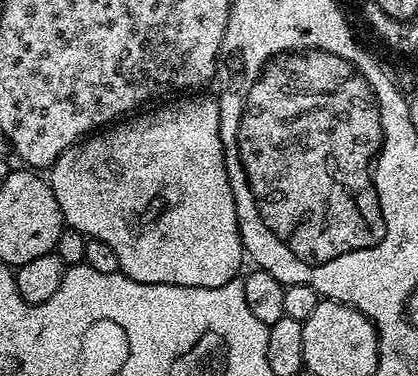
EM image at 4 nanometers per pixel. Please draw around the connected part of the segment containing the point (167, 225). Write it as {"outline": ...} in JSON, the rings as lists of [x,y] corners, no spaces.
{"outline":[[[190,94],[185,98],[174,98],[169,101],[167,108],[158,108],[155,112],[143,111],[141,114],[131,115],[97,134],[91,134],[80,144],[73,144],[48,169],[48,179],[52,186],[52,194],[56,194],[56,202],[60,202],[62,219],[69,227],[80,230],[92,240],[108,242],[116,254],[118,271],[122,275],[132,278],[136,282],[145,284],[171,284],[185,288],[215,288],[224,286],[228,281],[239,275],[238,267],[244,261],[242,235],[238,229],[238,215],[236,202],[232,194],[232,186],[228,182],[226,159],[220,138],[220,110],[217,99],[213,95]]]}

